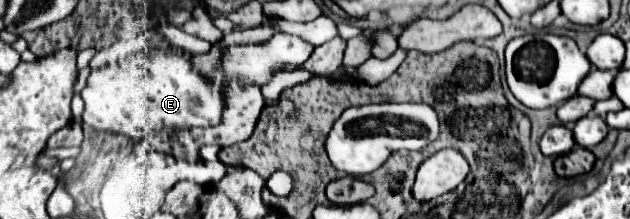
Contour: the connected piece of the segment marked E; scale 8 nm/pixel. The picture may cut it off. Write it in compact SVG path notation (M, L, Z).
M178 47L148 49L132 53L120 63L104 65L88 75L80 95L86 103L84 123L132 139L144 139L150 131L158 129L216 127L222 123L222 111L226 107L224 87L198 73L188 53Z

